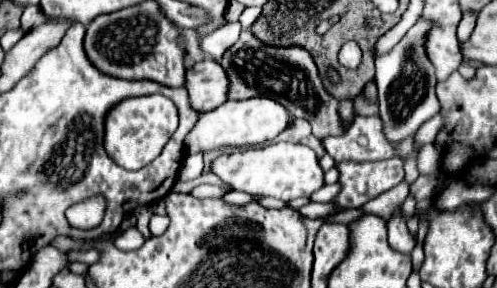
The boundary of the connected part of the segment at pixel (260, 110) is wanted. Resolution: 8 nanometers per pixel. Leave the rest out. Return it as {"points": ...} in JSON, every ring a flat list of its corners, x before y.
{"points":[[249,98,249,100,227,100,213,112,205,112,199,116,197,124,193,126,193,132,185,136,183,152,197,154,197,152,209,152,219,150,223,146,237,148,237,146,253,146,261,142,273,140,279,132,287,128,287,122,291,120,289,112,271,98]]}

